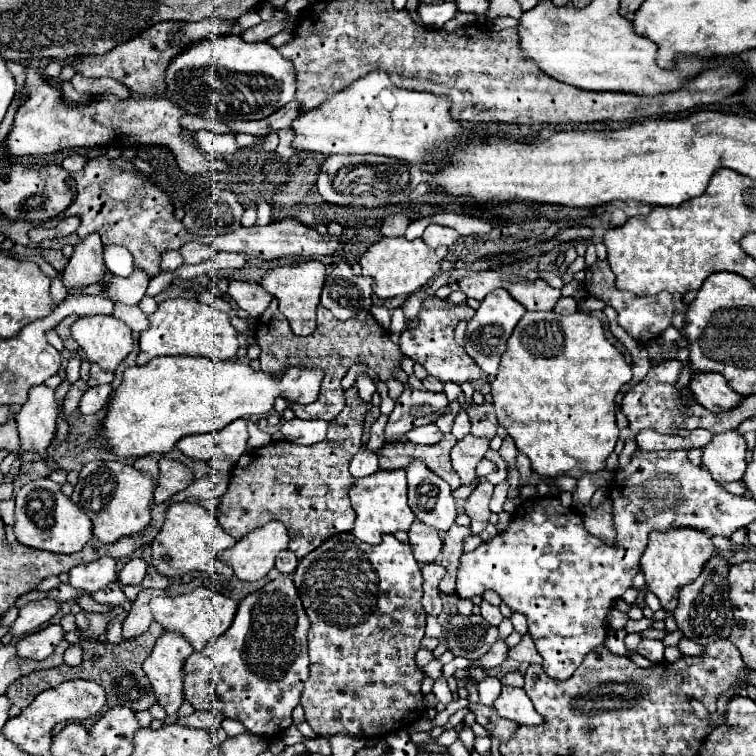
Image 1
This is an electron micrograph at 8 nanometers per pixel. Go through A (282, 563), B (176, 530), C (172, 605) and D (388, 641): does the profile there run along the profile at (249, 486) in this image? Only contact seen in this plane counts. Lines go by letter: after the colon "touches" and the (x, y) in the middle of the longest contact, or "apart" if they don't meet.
A: touches (293, 553)
B: touches (226, 531)
C: apart
D: touches (325, 541)

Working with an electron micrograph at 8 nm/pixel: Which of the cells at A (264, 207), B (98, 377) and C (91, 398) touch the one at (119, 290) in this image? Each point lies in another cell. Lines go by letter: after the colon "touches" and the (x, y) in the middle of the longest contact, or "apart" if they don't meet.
A: apart
B: apart
C: apart

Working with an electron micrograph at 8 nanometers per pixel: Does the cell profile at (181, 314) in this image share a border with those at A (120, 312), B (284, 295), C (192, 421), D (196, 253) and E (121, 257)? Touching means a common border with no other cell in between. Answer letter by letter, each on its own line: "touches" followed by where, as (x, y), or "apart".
A: touches (148, 324)
B: apart
C: touches (186, 355)
D: apart
E: apart

